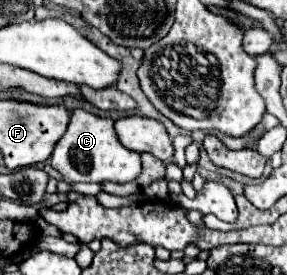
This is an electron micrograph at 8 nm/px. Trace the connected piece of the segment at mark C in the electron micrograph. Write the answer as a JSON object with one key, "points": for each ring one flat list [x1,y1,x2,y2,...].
{"points":[[76,109,70,117,68,129,62,135,62,139,56,143,52,157,48,163,64,177,68,183,100,183,100,181,112,181,112,183,128,183,134,181,140,175,140,155,122,147,116,131,114,121,96,117,84,109]]}

